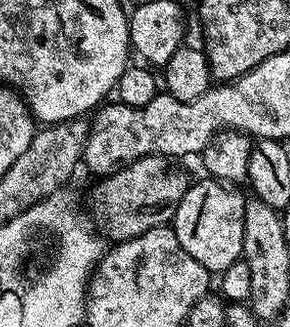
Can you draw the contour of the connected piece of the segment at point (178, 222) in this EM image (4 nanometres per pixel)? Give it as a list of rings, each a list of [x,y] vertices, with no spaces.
[[[204,178],[190,183],[187,194],[179,202],[171,221],[171,227],[179,238],[180,245],[196,262],[201,263],[211,274],[220,274],[236,260],[242,259],[244,250],[244,210],[246,194],[236,192],[236,187],[218,179]]]

